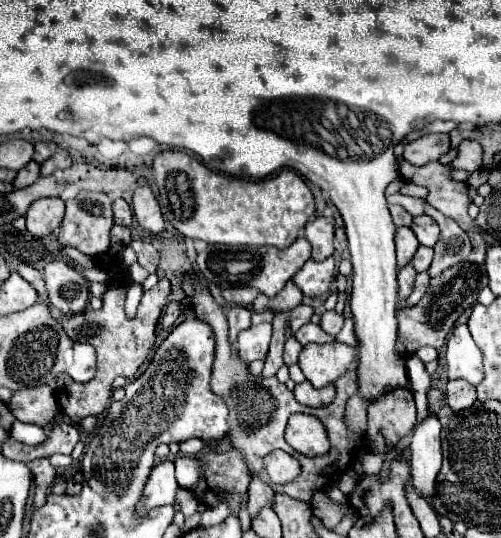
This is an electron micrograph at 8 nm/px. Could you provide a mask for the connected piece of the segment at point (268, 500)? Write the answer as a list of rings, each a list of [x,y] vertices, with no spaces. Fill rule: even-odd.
[[[252,478],[252,484],[250,484],[250,500],[248,500],[248,512],[250,512],[250,518],[254,520],[258,516],[258,512],[264,508],[264,506],[272,506],[274,502],[274,490],[264,484],[260,478]]]

